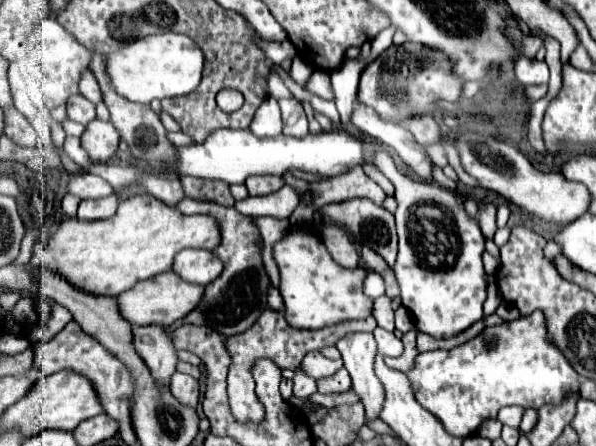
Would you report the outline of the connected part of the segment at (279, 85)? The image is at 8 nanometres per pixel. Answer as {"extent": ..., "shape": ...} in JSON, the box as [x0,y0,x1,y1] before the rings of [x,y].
{"extent":[269,74,293,100],"shape":[[[271,74],[271,76],[269,76],[269,94],[275,96],[277,100],[281,100],[281,98],[293,98],[293,94],[291,94],[289,88],[283,84],[283,80],[279,78],[279,74]]]}

